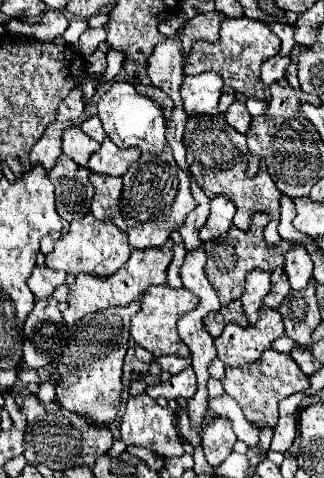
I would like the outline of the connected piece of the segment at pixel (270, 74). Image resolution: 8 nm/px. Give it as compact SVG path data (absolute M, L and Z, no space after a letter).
M273 56L271 60L267 60L261 66L261 82L265 86L271 86L273 82L279 82L281 78L285 78L285 70L289 66L291 58L283 58L283 56Z

